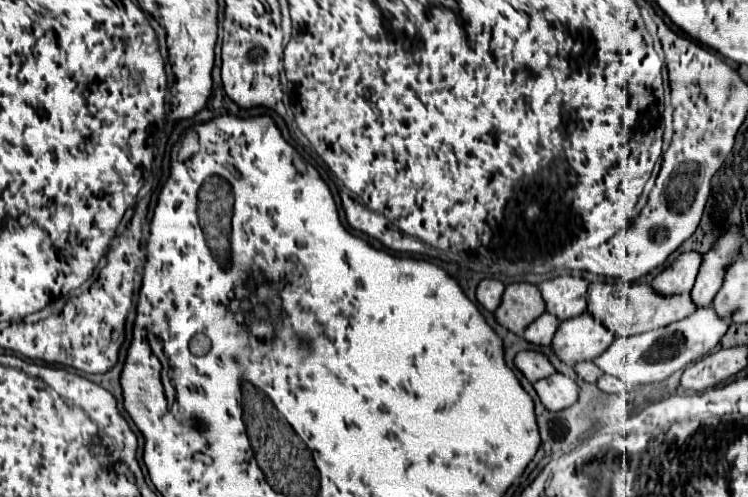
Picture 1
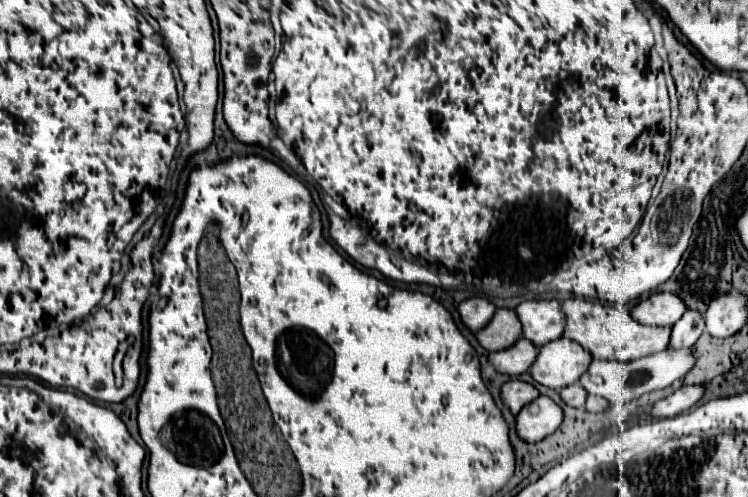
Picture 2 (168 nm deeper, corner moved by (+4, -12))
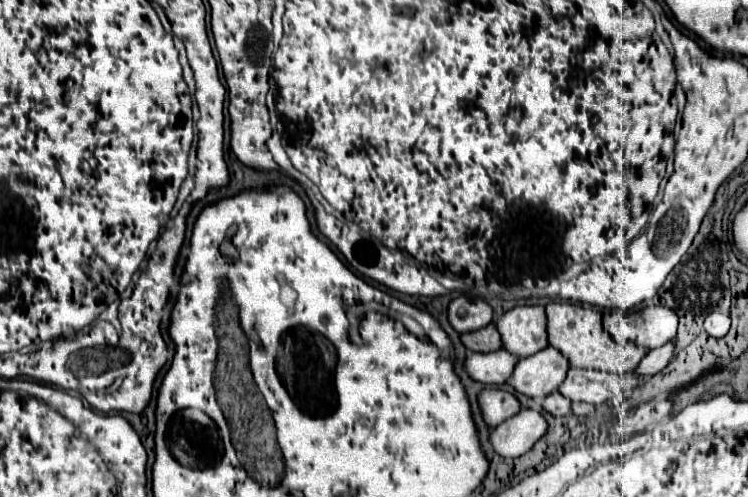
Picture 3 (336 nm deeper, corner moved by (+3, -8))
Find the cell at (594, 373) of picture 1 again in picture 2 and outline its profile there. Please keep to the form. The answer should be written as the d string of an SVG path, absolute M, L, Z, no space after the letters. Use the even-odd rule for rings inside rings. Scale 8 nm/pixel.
M571 384L571 386L565 386L563 390L561 390L561 398L567 402L567 404L571 404L571 406L575 406L575 408L581 408L583 404L585 404L585 400L587 400L587 392L581 388L581 384Z

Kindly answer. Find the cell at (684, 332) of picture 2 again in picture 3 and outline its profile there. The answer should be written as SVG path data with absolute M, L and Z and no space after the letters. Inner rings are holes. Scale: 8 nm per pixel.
M668 342L668 344L662 346L662 348L650 350L650 352L640 360L638 370L634 370L634 372L638 372L638 376L650 378L650 376L658 374L658 372L672 360L672 356L674 356L674 342Z

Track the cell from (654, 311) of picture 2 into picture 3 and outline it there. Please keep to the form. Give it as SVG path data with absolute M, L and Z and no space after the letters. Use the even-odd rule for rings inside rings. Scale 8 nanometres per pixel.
M648 306L632 314L610 310L602 318L602 326L618 344L630 340L648 350L670 342L678 330L676 312L664 306Z

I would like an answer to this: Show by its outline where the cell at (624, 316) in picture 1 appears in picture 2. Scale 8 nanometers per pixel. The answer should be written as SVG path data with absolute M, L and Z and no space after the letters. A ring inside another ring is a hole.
M567 298L563 300L563 312L565 312L565 332L563 336L577 340L581 346L585 346L593 358L599 360L617 360L617 362L629 362L641 356L649 356L655 352L661 352L669 346L671 328L649 328L643 324L637 324L633 320L631 310L623 304L601 304L581 298Z

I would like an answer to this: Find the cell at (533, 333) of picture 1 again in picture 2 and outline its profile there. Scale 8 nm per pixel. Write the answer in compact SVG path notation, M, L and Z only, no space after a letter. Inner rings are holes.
M521 338L517 340L517 344L513 344L513 348L493 352L489 354L489 358L499 372L505 372L509 376L519 376L533 366L533 360L537 360L537 352L539 350L535 344L529 344L527 340Z

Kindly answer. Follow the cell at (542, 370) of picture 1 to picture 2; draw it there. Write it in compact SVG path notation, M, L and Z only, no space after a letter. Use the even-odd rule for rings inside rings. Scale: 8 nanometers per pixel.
M513 378L501 386L501 394L503 394L503 400L509 406L509 410L513 414L519 414L519 410L525 404L529 404L529 400L535 400L539 396L539 390L529 382Z

